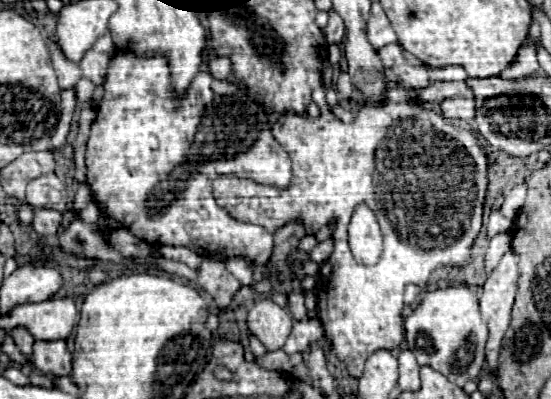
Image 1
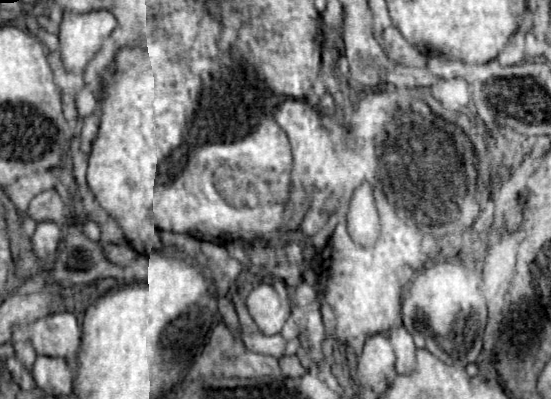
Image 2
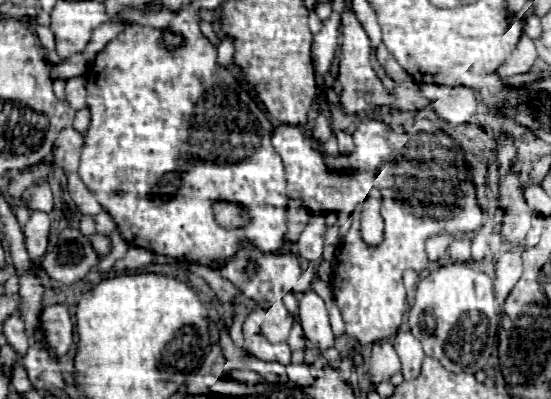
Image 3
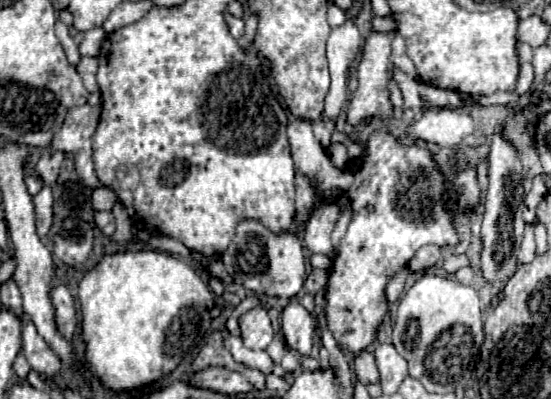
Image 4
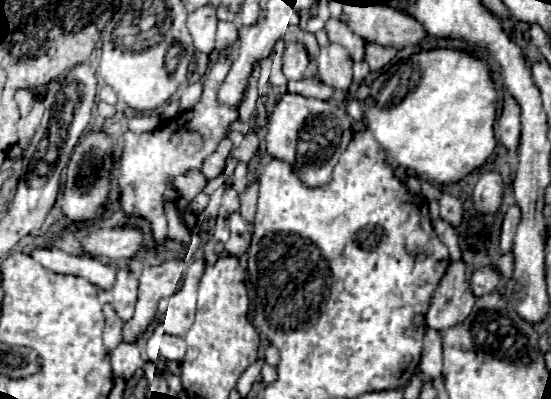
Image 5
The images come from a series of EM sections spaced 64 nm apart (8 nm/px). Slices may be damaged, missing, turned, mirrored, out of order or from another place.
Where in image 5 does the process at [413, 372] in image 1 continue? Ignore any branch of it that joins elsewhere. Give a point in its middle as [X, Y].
[202, 22]

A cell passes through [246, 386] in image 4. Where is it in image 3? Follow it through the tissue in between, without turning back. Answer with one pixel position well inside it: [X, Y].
[244, 376]

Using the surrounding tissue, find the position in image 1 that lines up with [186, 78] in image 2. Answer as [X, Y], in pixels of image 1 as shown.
[187, 94]

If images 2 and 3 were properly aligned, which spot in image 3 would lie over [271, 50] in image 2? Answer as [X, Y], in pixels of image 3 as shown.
[265, 74]

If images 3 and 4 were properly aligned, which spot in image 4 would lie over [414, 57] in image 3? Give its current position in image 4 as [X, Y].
[430, 59]

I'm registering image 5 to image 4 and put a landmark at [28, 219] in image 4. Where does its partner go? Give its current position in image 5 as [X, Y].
[525, 229]

